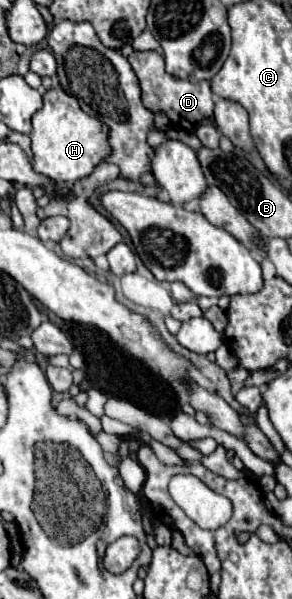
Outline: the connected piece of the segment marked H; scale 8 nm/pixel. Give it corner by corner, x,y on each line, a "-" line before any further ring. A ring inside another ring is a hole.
57,83
43,93
43,107
33,115
31,149
33,167
37,173
51,177
57,183
75,183
89,177
93,169
109,155
109,127
99,119
87,115
75,95
63,91

